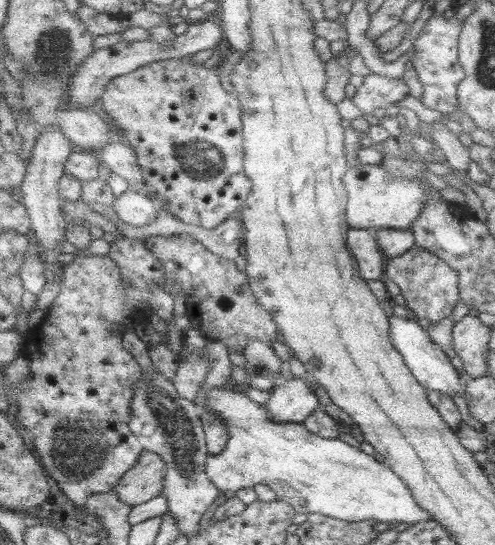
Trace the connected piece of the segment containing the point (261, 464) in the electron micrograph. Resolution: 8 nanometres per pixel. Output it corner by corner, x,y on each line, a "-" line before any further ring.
214,387
208,391
204,409
219,414
227,424
231,434
226,448
212,456
207,454
206,472
212,482
227,495
242,489
252,489
256,485
271,487
278,499
289,502
296,512
308,516
311,513
326,514
331,518
340,518
346,522
364,522
374,520
387,523
391,527
398,524
416,524
432,520
427,511
415,502
409,487
403,479
392,471
385,462
365,454
359,447
350,446
342,440
324,438
314,434
303,423
279,423
275,421
268,409
253,402
245,393

